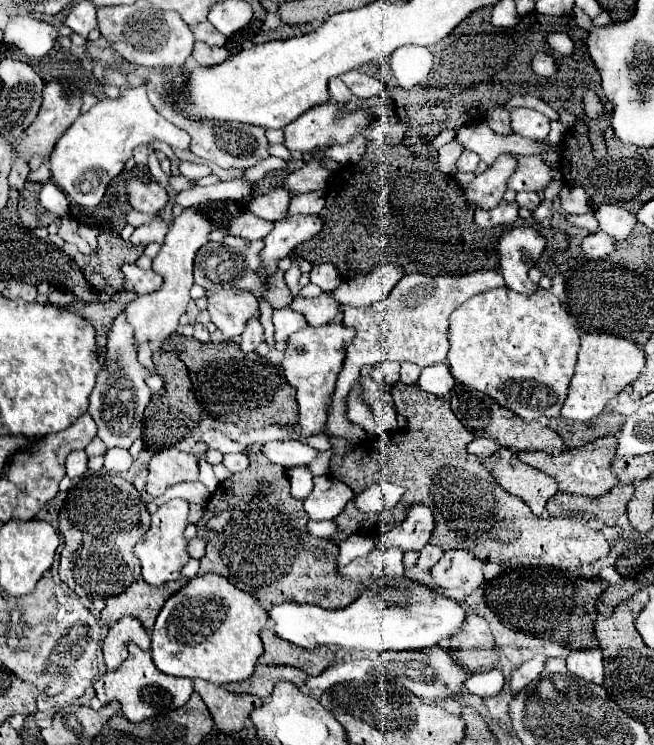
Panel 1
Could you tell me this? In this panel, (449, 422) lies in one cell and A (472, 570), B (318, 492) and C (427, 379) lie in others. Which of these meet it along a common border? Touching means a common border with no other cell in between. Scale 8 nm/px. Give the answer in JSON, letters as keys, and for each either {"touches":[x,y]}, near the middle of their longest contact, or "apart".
{"A":{"touches":[468,551]},"B":{"touches":[343,482]},"C":{"touches":[429,392]}}

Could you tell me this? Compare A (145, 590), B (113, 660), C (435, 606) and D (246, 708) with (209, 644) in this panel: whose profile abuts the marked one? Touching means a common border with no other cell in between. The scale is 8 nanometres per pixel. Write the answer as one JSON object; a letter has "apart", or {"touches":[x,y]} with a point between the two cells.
{"A":{"touches":[165,601]},"B":{"touches":[150,640]},"C":{"touches":[266,614]},"D":{"touches":[209,681]}}

